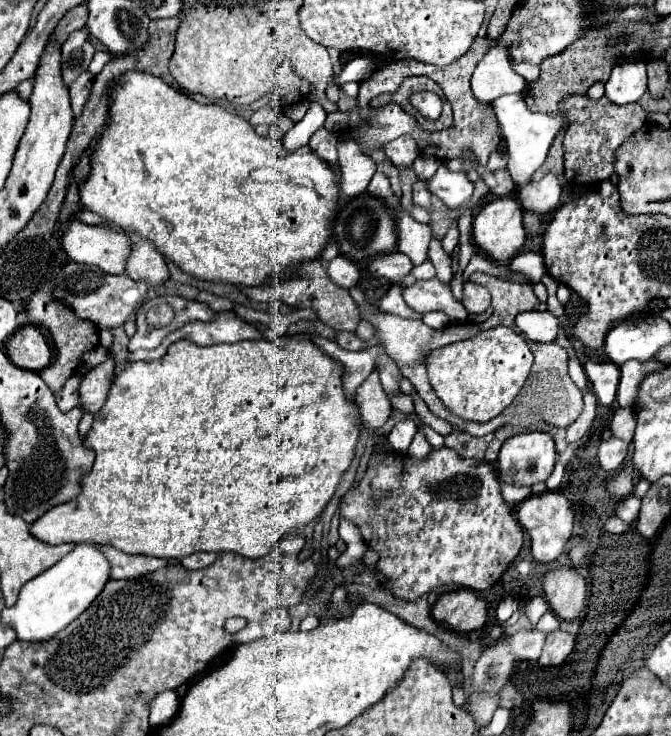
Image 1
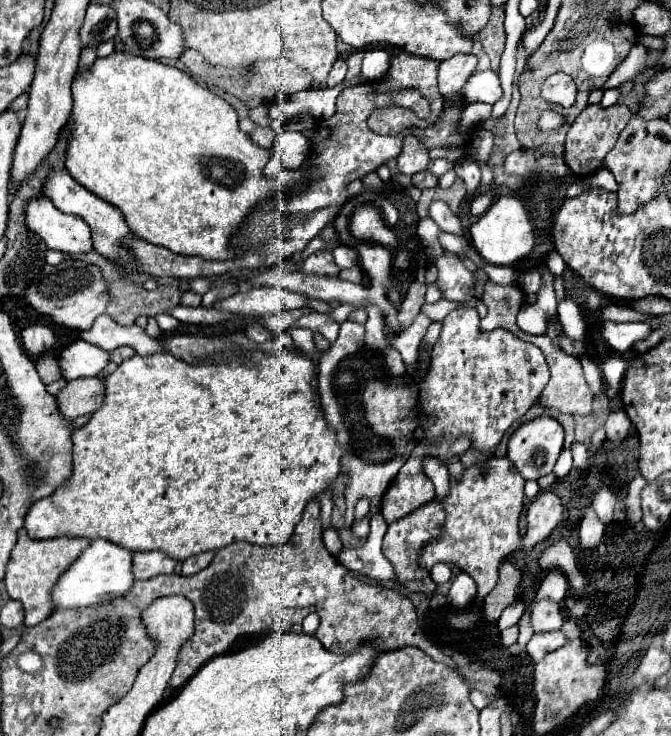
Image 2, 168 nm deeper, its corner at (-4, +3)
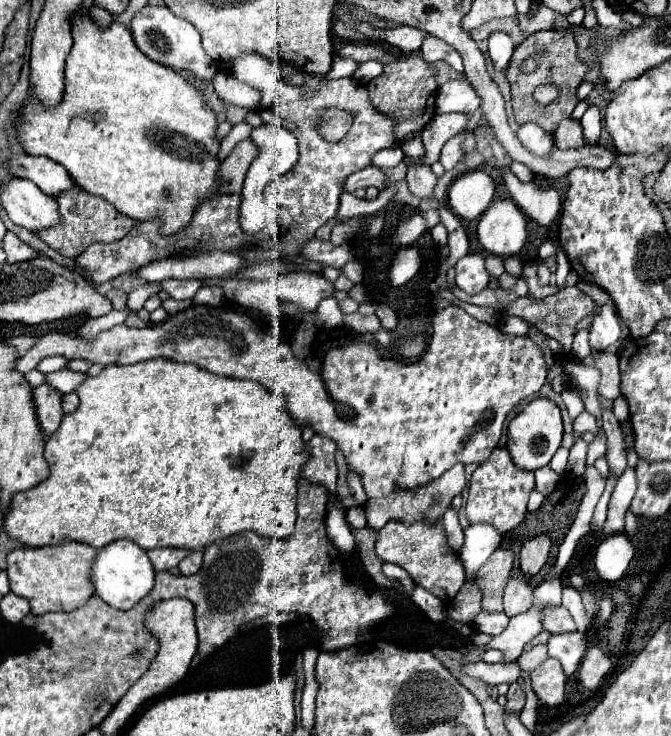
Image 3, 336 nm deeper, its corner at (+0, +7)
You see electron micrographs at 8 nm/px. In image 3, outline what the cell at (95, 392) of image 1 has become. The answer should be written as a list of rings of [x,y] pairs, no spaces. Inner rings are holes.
[[[39,385],[33,389],[33,399],[35,399],[35,407],[37,407],[39,425],[45,433],[45,437],[49,437],[59,427],[59,423],[65,415],[63,413],[63,393],[51,385]]]

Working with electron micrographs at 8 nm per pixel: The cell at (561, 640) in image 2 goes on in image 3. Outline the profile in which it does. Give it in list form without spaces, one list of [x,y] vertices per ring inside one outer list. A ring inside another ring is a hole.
[[[579,631],[559,633],[547,641],[547,651],[549,651],[549,657],[555,657],[561,661],[565,675],[571,677],[577,671],[583,655],[587,651],[587,639]]]

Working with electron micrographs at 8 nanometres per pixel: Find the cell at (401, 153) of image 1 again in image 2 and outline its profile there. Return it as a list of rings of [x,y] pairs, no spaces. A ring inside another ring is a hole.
[[[409,135],[403,143],[403,153],[397,157],[397,169],[405,175],[415,175],[427,169],[427,163],[429,163],[427,149],[415,139],[415,135]]]

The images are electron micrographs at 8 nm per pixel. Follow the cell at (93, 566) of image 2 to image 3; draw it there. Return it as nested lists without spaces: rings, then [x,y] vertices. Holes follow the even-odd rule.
[[[113,541],[107,547],[97,549],[89,573],[89,581],[93,585],[95,595],[115,609],[129,609],[131,605],[135,605],[151,591],[153,579],[155,571],[151,569],[151,561],[147,561],[147,553],[133,541]]]

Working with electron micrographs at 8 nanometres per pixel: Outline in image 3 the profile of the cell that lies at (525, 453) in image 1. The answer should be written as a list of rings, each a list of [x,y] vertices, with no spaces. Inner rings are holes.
[[[535,399],[535,401],[531,401],[509,423],[507,449],[509,449],[511,457],[513,457],[513,463],[519,469],[525,469],[525,471],[537,471],[537,469],[549,465],[553,455],[561,447],[561,429],[563,429],[561,411],[559,411],[559,407],[553,401],[549,401],[549,399]]]

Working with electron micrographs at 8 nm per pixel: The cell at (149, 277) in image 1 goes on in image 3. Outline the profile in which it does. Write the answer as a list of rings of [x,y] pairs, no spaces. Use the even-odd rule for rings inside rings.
[[[35,155],[11,157],[9,169],[15,177],[33,181],[49,197],[59,197],[71,189],[79,189],[75,181],[69,177],[67,169],[51,161],[49,157],[35,157]]]

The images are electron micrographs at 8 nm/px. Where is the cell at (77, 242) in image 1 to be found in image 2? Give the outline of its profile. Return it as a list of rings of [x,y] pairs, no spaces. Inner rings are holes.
[[[35,197],[25,207],[25,223],[37,233],[47,247],[67,253],[93,249],[87,223],[75,215],[63,215],[47,197]]]

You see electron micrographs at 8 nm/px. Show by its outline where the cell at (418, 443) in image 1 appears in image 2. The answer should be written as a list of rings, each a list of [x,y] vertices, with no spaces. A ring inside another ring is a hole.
[[[427,457],[423,461],[423,469],[425,469],[425,475],[431,477],[431,481],[435,483],[435,489],[437,489],[437,499],[445,499],[449,495],[449,489],[451,489],[451,479],[449,479],[449,471],[447,467],[435,459],[435,457]]]

